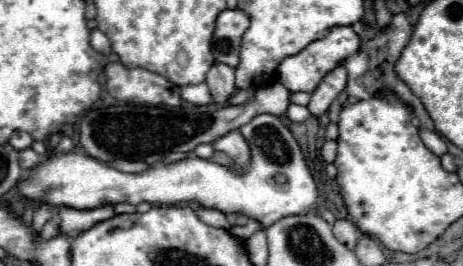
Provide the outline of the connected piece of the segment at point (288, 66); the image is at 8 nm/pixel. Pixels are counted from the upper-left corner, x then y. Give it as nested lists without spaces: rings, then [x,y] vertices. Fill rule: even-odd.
[[[333,27],[333,29],[329,29],[329,33],[323,39],[317,39],[317,41],[309,43],[305,49],[301,49],[297,55],[283,59],[281,65],[277,67],[279,81],[291,93],[295,93],[295,91],[313,93],[317,89],[319,81],[325,77],[325,73],[329,73],[339,61],[345,61],[351,53],[355,53],[359,49],[359,45],[361,45],[361,39],[355,35],[355,31],[351,27]]]

